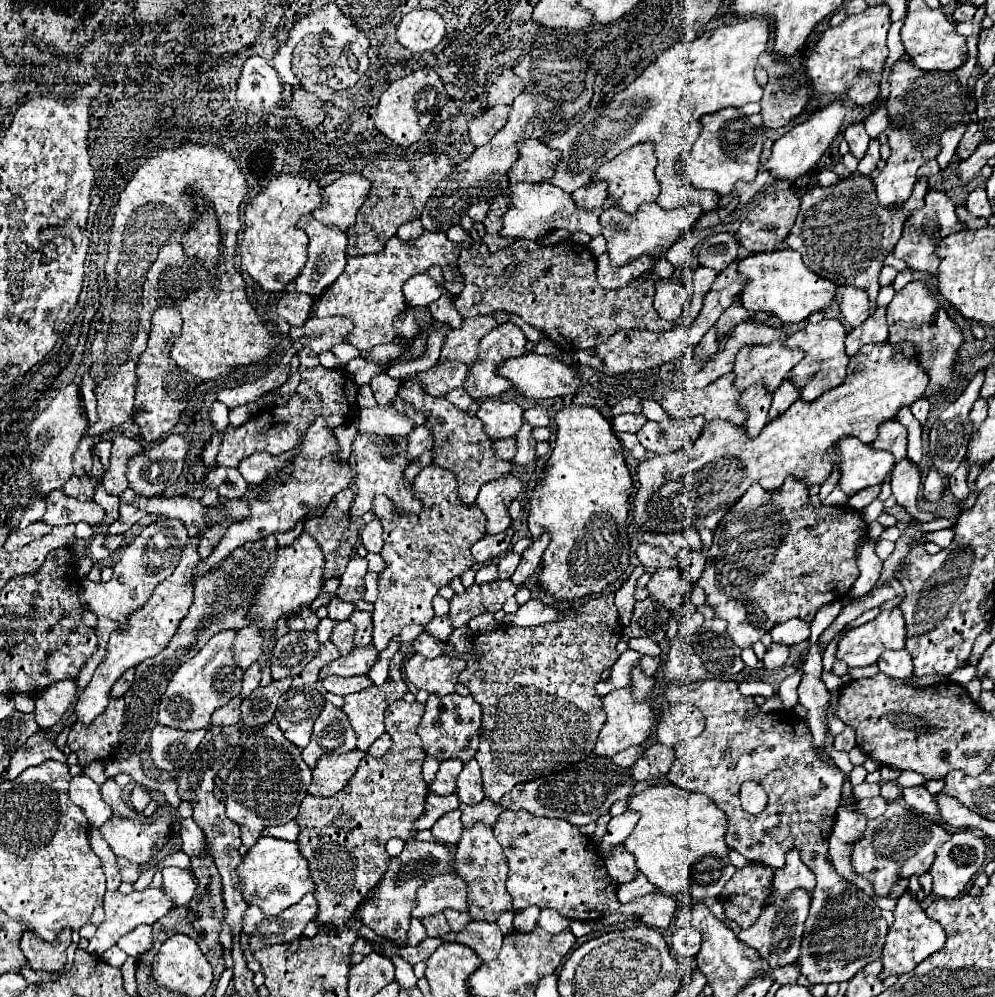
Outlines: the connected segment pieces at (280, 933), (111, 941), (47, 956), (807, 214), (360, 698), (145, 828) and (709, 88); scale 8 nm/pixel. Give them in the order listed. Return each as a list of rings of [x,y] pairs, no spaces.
[[[306,894],[298,904],[286,908],[284,912],[266,918],[258,908],[248,908],[242,922],[242,932],[250,938],[250,950],[264,946],[292,942],[302,936],[304,926],[318,912],[318,904],[312,894]]]
[[[148,886],[146,890],[138,892],[130,892],[130,894],[122,894],[122,892],[106,892],[104,894],[104,910],[106,910],[106,918],[104,922],[98,926],[94,938],[90,940],[90,946],[88,946],[88,952],[92,954],[102,954],[104,950],[108,950],[110,946],[114,946],[118,942],[120,936],[124,936],[126,932],[134,930],[138,924],[154,924],[158,918],[162,918],[164,914],[168,914],[170,910],[174,908],[174,902],[172,898],[164,892],[164,888],[154,888],[154,886]]]
[[[62,930],[54,942],[46,942],[32,932],[24,932],[20,948],[34,970],[56,972],[66,964],[66,948],[70,944],[70,930]]]
[[[850,176],[840,180],[830,188],[812,188],[802,196],[802,204],[792,228],[792,236],[786,246],[800,252],[806,268],[816,272],[818,276],[832,280],[838,286],[856,286],[868,292],[870,310],[876,310],[878,296],[878,274],[884,266],[884,258],[896,246],[902,224],[906,218],[924,206],[928,182],[926,178],[918,180],[912,196],[892,210],[884,210],[876,202],[876,194],[872,190],[872,180],[866,176]]]
[[[398,650],[398,652],[394,654],[392,662],[390,662],[388,680],[386,680],[382,686],[372,686],[372,688],[368,688],[368,690],[362,690],[362,692],[358,692],[358,694],[352,694],[352,696],[346,696],[346,698],[344,698],[342,710],[348,714],[348,718],[350,718],[350,722],[352,722],[352,728],[354,728],[354,732],[356,732],[356,736],[358,736],[358,750],[362,750],[362,752],[366,752],[366,750],[372,746],[372,742],[374,742],[378,736],[384,734],[384,710],[386,710],[386,706],[392,704],[394,700],[400,700],[400,698],[408,692],[408,688],[406,688],[406,684],[404,684],[404,680],[402,680],[402,672],[400,672],[402,660],[404,660],[404,654]]]
[[[160,806],[146,822],[110,818],[100,826],[100,834],[116,858],[144,864],[168,842],[168,836],[172,834],[172,814],[170,808]]]
[[[762,16],[742,18],[732,26],[720,26],[716,30],[710,30],[710,32],[694,38],[694,40],[676,42],[672,48],[662,52],[626,90],[616,94],[608,106],[600,108],[598,116],[592,110],[588,110],[568,132],[546,142],[550,148],[556,148],[562,156],[554,168],[556,170],[554,176],[546,178],[546,182],[572,194],[574,190],[588,184],[590,176],[600,166],[604,166],[614,156],[618,156],[622,150],[626,150],[634,144],[654,142],[656,144],[656,158],[658,158],[656,178],[662,186],[662,194],[658,196],[656,204],[664,210],[678,208],[682,204],[696,204],[702,208],[702,212],[714,210],[714,206],[718,204],[718,194],[711,190],[694,188],[683,177],[674,172],[674,164],[676,164],[678,156],[682,154],[682,150],[686,146],[692,146],[694,140],[698,138],[698,134],[702,130],[700,118],[704,114],[710,114],[710,112],[716,112],[722,108],[730,108],[730,106],[738,108],[738,106],[744,106],[748,102],[760,102],[762,88],[758,86],[758,82],[754,78],[754,66],[756,66],[758,54],[762,54],[766,50],[766,42],[768,42],[768,20]]]

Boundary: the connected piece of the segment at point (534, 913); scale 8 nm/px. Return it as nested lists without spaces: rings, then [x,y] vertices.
[[[535,905],[522,911],[516,911],[514,914],[514,930],[516,932],[528,932],[528,930],[532,930],[532,926],[538,920],[538,916],[540,916],[540,908]]]

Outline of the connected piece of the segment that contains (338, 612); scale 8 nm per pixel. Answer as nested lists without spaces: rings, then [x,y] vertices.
[[[332,598],[330,600],[330,604],[328,604],[328,618],[330,620],[334,620],[334,622],[338,622],[338,620],[348,620],[350,618],[350,614],[352,612],[356,612],[358,608],[354,606],[354,604],[346,604],[346,602],[342,602],[340,598]]]

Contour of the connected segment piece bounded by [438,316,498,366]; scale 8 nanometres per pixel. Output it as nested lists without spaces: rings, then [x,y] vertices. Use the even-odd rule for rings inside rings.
[[[476,316],[476,318],[464,320],[458,330],[450,330],[448,336],[444,338],[438,362],[442,364],[442,362],[454,360],[454,362],[464,362],[470,366],[476,360],[476,350],[478,350],[480,338],[486,336],[494,326],[498,326],[498,322],[494,322],[492,318],[486,318],[486,316]]]

